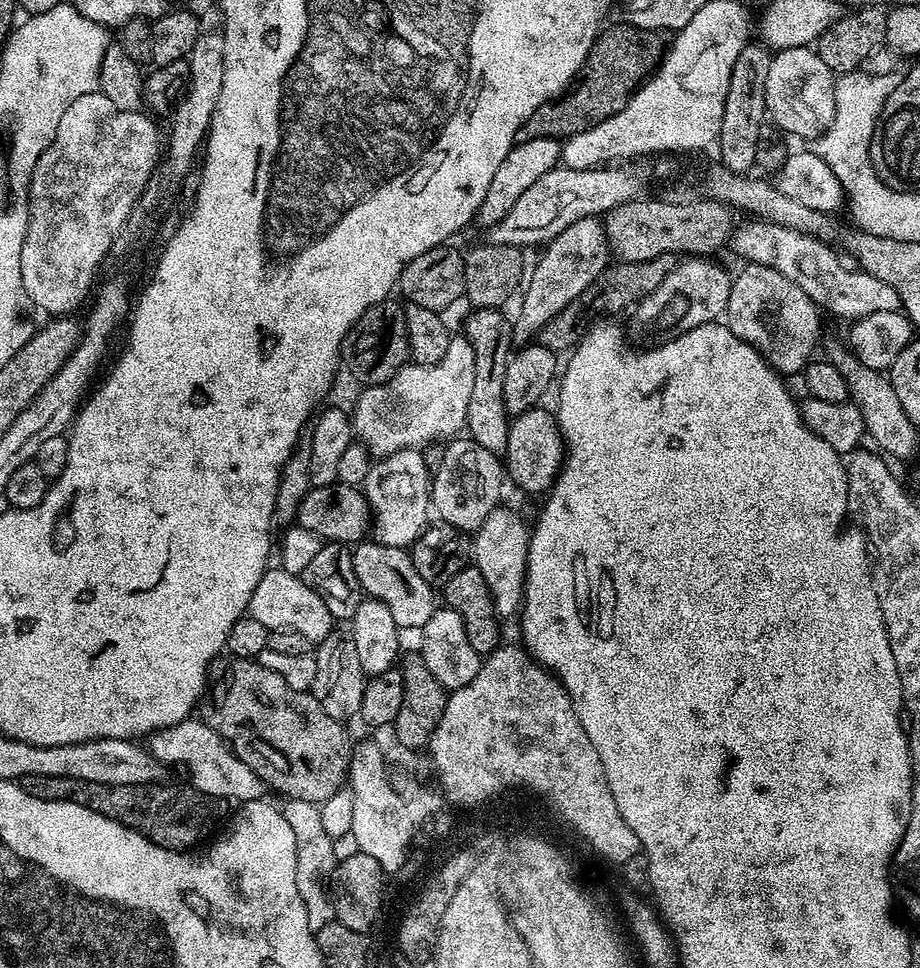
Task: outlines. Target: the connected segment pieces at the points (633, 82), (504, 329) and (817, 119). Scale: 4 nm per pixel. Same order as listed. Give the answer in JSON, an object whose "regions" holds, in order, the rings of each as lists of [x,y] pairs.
{"regions":[[[[619,22],[613,28],[605,27],[596,37],[592,52],[588,55],[588,61],[580,69],[578,79],[571,85],[570,90],[565,91],[559,98],[543,104],[538,110],[534,110],[534,114],[530,114],[530,118],[524,123],[523,135],[530,140],[543,136],[567,138],[584,128],[591,127],[592,124],[598,124],[618,114],[618,110],[628,105],[628,99],[632,97],[633,92],[660,67],[660,62],[669,47],[669,33],[659,28],[635,28],[633,24],[625,22]]],[[[478,308],[469,311],[468,321],[462,328],[463,335],[474,346],[474,391],[470,393],[470,406],[466,410],[466,432],[478,446],[503,454],[506,450],[510,417],[504,405],[502,385],[506,382],[506,366],[514,355],[512,342],[513,321],[508,320],[498,308]]],[[[811,47],[779,49],[772,57],[766,81],[765,106],[771,123],[789,137],[824,135],[834,122],[836,82],[837,77],[822,62],[819,51]]]]}

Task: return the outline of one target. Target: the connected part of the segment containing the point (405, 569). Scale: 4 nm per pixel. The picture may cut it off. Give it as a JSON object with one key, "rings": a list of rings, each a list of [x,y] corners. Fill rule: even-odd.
{"rings":[[[360,542],[352,548],[354,574],[361,589],[371,599],[380,600],[394,614],[397,628],[423,629],[424,624],[432,617],[438,607],[438,600],[432,597],[432,588],[424,581],[424,576],[412,565],[409,553],[403,548],[391,548],[375,542]]]}

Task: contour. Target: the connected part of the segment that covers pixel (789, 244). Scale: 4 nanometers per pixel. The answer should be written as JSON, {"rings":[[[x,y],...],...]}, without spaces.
{"rings":[[[752,218],[749,221],[749,224],[741,223],[733,232],[730,248],[741,256],[741,261],[770,266],[770,270],[786,274],[786,278],[802,286],[802,290],[806,290],[809,298],[825,313],[833,312],[851,321],[874,313],[899,311],[900,296],[892,284],[882,282],[863,269],[848,269],[828,245],[831,243],[781,224],[769,224],[767,220]]]}

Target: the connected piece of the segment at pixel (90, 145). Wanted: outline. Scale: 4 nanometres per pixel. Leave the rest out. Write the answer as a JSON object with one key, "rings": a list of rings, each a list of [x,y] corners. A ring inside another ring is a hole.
{"rings":[[[99,90],[66,106],[66,114],[62,114],[62,122],[58,122],[58,134],[38,158],[32,182],[28,185],[28,225],[26,242],[22,242],[22,286],[26,286],[33,309],[40,311],[41,308],[59,318],[75,313],[84,295],[93,291],[96,267],[104,259],[109,259],[114,238],[124,229],[142,190],[153,179],[155,172],[152,171],[158,168],[162,156],[162,132],[156,129],[155,122],[143,111],[118,110],[118,106]]]}

